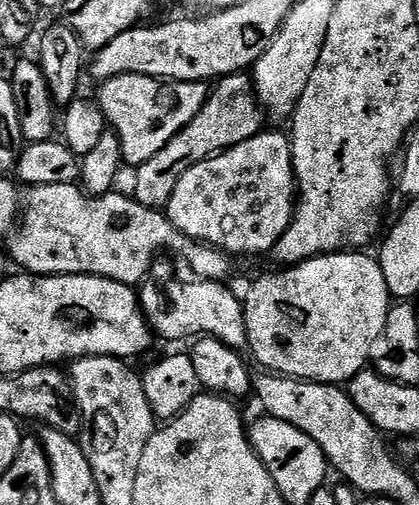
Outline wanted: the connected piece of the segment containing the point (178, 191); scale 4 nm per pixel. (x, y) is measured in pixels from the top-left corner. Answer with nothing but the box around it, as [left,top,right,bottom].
[166,129,297,257]

